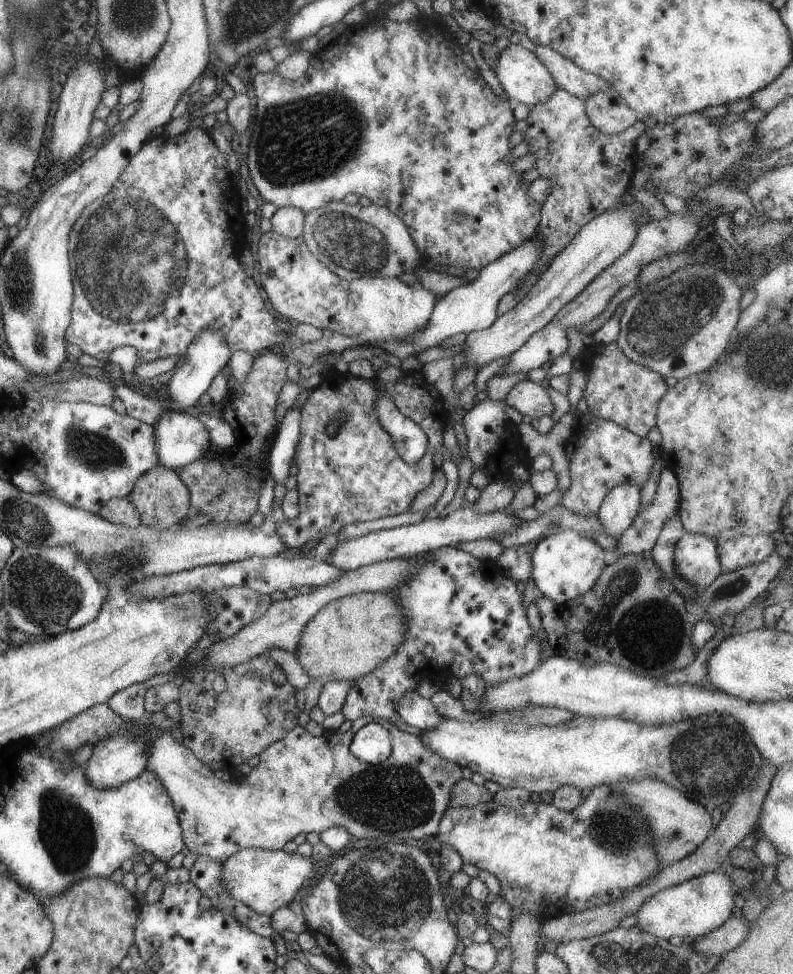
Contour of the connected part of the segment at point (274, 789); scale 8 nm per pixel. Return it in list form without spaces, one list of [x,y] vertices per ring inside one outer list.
[[[354,720],[349,730],[342,734],[323,729],[317,737],[307,733],[303,727],[295,725],[285,736],[267,745],[258,754],[257,766],[236,783],[222,782],[197,760],[183,743],[176,743],[170,731],[137,722],[136,725],[137,733],[141,733],[150,744],[145,771],[152,772],[169,795],[182,830],[184,846],[197,856],[203,855],[222,862],[244,848],[276,851],[283,848],[285,842],[292,840],[299,832],[306,835],[310,832],[319,834],[323,829],[332,826],[343,827],[356,839],[375,838],[381,844],[401,843],[409,838],[423,840],[426,836],[434,836],[435,824],[448,807],[450,788],[461,779],[461,768],[454,762],[428,751],[416,736],[400,731],[387,721],[381,721],[379,724],[390,734],[392,751],[389,756],[374,765],[361,762],[348,751],[348,745],[355,731],[362,727],[365,721],[371,720]]]

